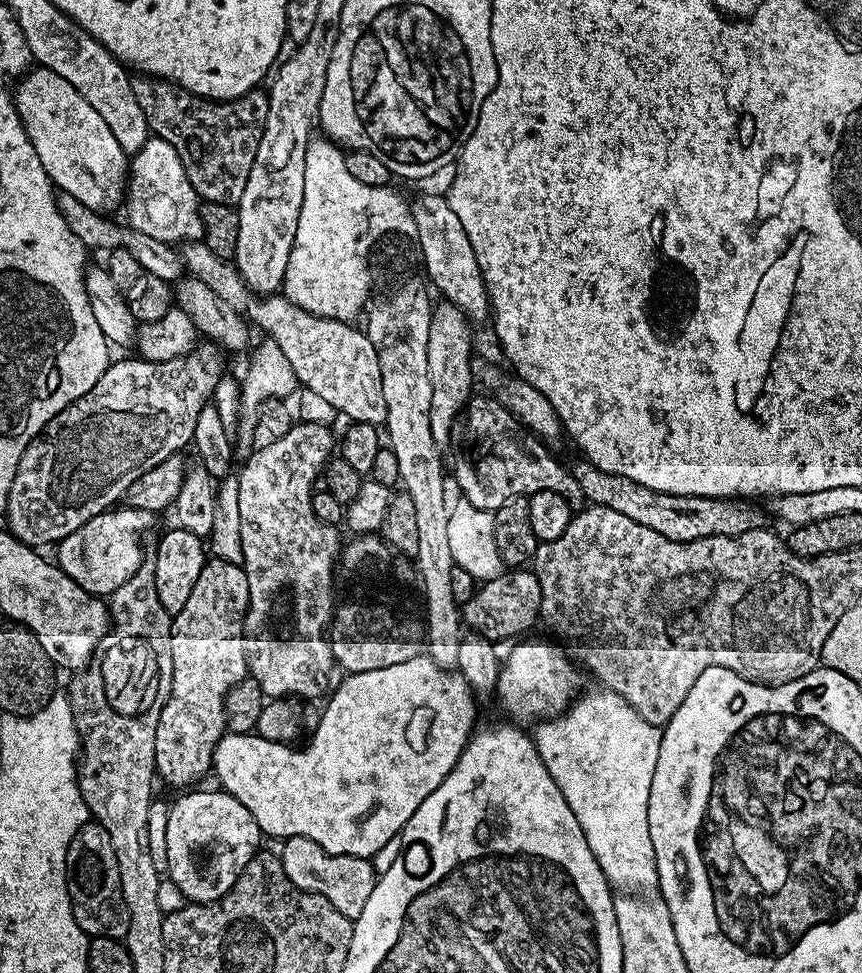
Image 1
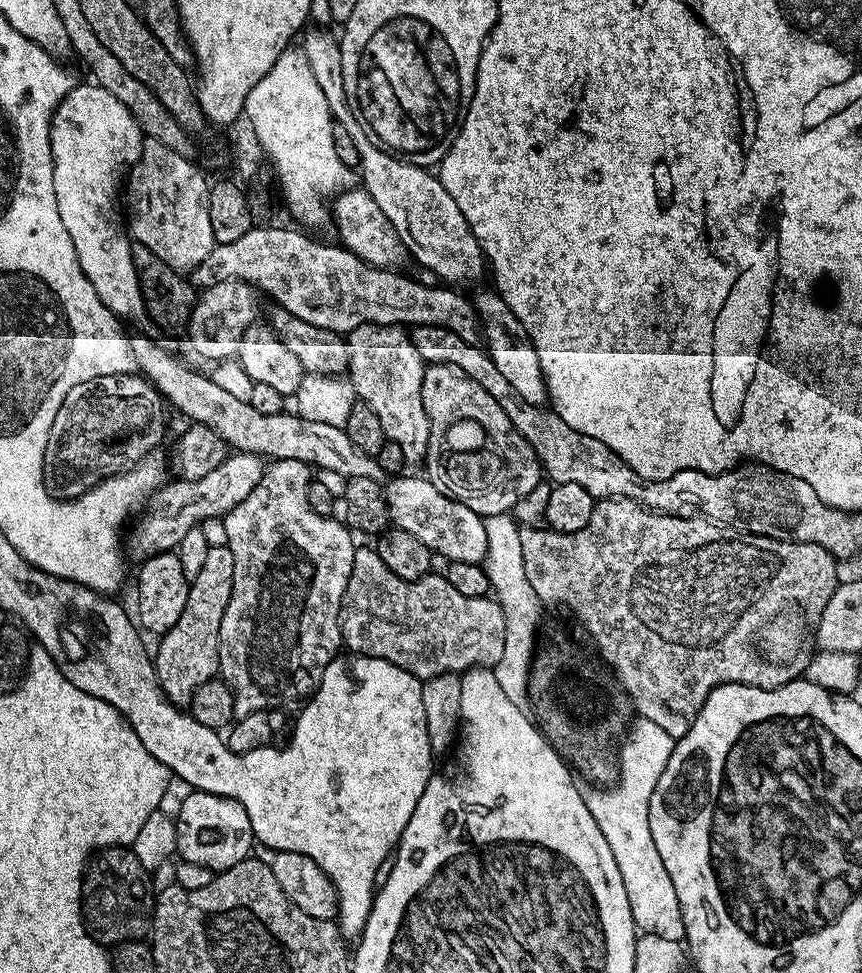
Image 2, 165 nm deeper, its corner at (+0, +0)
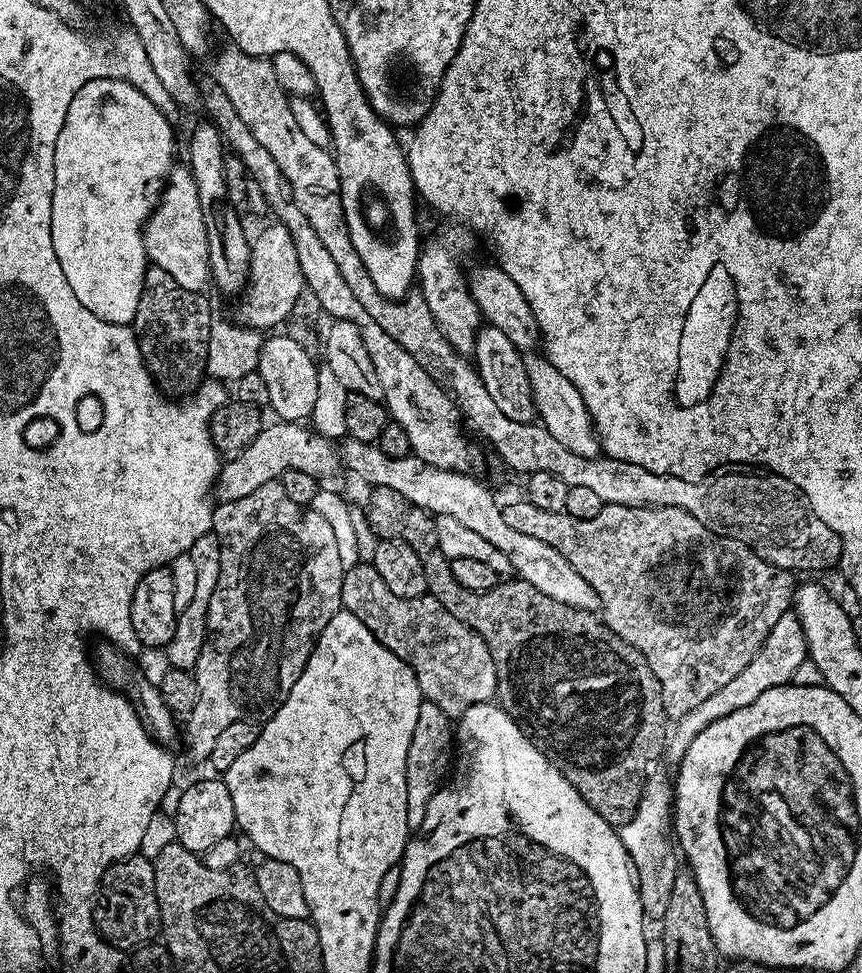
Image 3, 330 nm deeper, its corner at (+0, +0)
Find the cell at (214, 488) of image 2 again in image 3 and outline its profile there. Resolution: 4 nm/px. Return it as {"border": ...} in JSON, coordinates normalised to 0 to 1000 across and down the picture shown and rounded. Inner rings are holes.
{"border":[[[307,435],[302,445],[276,471],[256,476],[255,487],[251,490],[249,513],[254,517],[276,515],[295,508],[305,496],[324,493],[336,483],[350,483],[368,491],[389,486],[396,480],[396,466],[384,451],[371,448],[352,435]]]}

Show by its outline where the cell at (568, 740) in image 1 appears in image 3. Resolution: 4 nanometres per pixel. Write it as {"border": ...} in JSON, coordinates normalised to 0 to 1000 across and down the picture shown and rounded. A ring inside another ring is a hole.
{"border":[[[762,791],[753,792],[752,803],[747,806],[747,815],[738,829],[735,841],[731,841],[731,845],[726,845],[718,852],[719,864],[722,869],[726,869],[729,875],[729,882],[733,886],[737,903],[740,905],[742,915],[742,929],[747,932],[748,942],[753,947],[761,946],[761,948],[769,947],[773,939],[773,931],[777,928],[777,915],[782,915],[782,902],[787,895],[784,889],[785,877],[782,875],[782,867],[778,862],[773,863],[770,857],[773,851],[777,849],[777,834],[782,824],[782,812],[777,807],[777,802],[769,798]]]}

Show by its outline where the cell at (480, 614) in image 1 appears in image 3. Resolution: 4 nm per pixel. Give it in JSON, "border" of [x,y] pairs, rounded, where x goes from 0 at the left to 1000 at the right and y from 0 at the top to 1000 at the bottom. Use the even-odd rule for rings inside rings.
{"border":[[[413,578],[410,584],[407,581],[399,589],[394,619],[398,628],[411,631],[411,635],[415,635],[415,639],[420,639],[420,643],[425,643],[425,647],[429,647],[429,652],[434,652],[434,656],[448,664],[448,668],[462,672],[462,676],[473,681],[485,697],[488,716],[503,721],[503,726],[508,726],[508,730],[519,736],[531,738],[545,730],[545,726],[567,723],[574,716],[575,686],[564,660],[559,660],[559,656],[545,647],[545,643],[531,639],[531,635],[527,635],[527,631],[522,631],[505,613],[493,610],[485,615],[462,615],[462,610],[456,610],[448,598],[443,598],[443,593],[430,578]]]}

